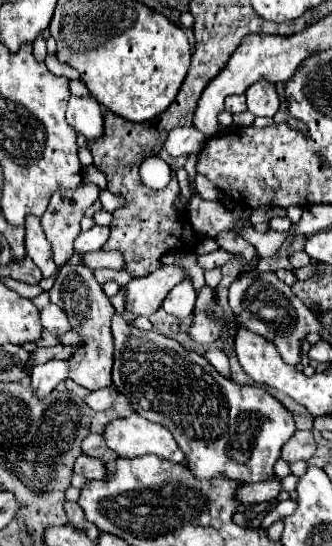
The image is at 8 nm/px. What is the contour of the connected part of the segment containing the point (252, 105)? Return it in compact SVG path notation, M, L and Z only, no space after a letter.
M258 81L246 91L248 111L256 117L274 117L278 111L276 85L268 81Z

